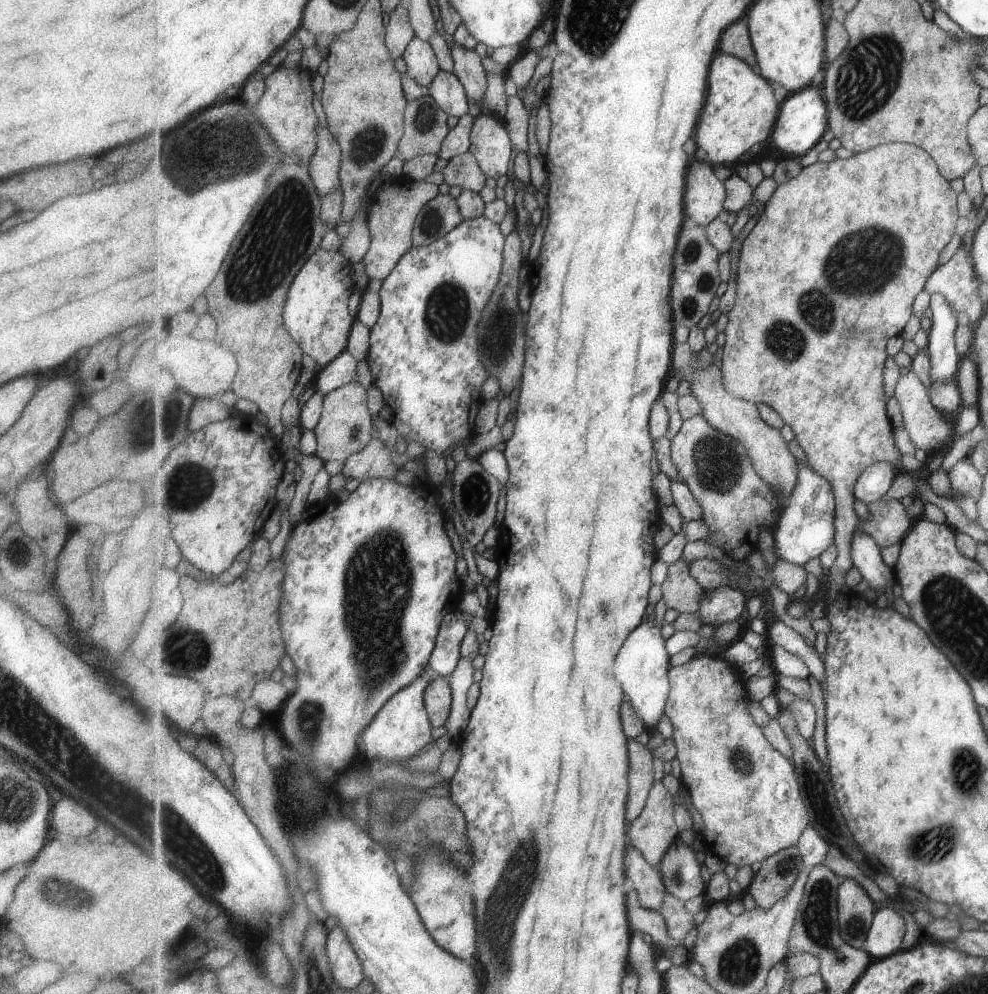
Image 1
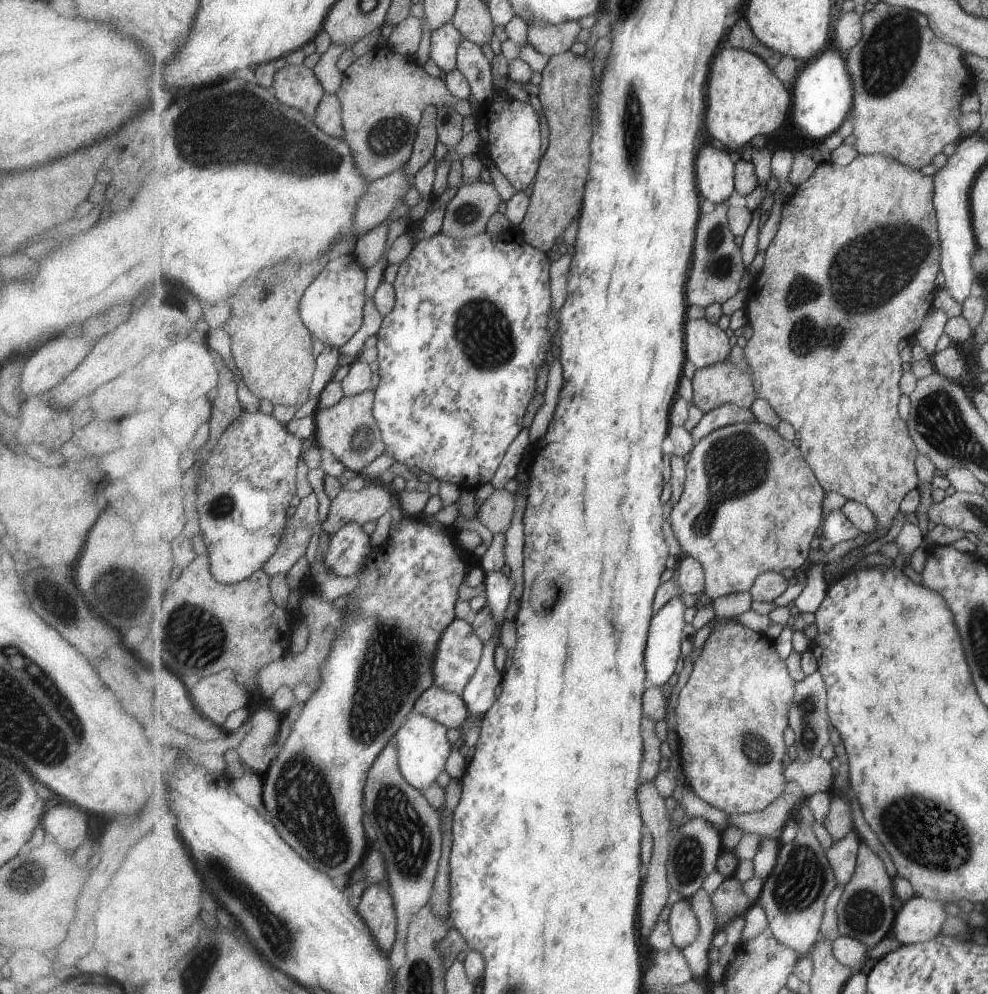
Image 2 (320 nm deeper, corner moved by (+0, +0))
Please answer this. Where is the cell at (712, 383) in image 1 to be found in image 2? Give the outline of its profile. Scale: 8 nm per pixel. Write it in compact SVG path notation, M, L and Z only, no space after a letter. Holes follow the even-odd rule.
M707 317L691 319L686 328L686 356L698 369L726 361L732 354L731 338Z

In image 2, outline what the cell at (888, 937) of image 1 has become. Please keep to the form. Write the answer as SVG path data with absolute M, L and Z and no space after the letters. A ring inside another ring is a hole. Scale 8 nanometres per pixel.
M915 895L897 913L894 922L896 942L903 945L936 939L947 920L945 903Z

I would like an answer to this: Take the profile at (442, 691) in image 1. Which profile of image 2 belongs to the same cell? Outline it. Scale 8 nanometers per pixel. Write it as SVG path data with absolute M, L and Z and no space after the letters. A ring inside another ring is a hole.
M435 686L428 688L414 706L415 715L425 715L448 729L457 728L470 718L468 704L462 695Z

